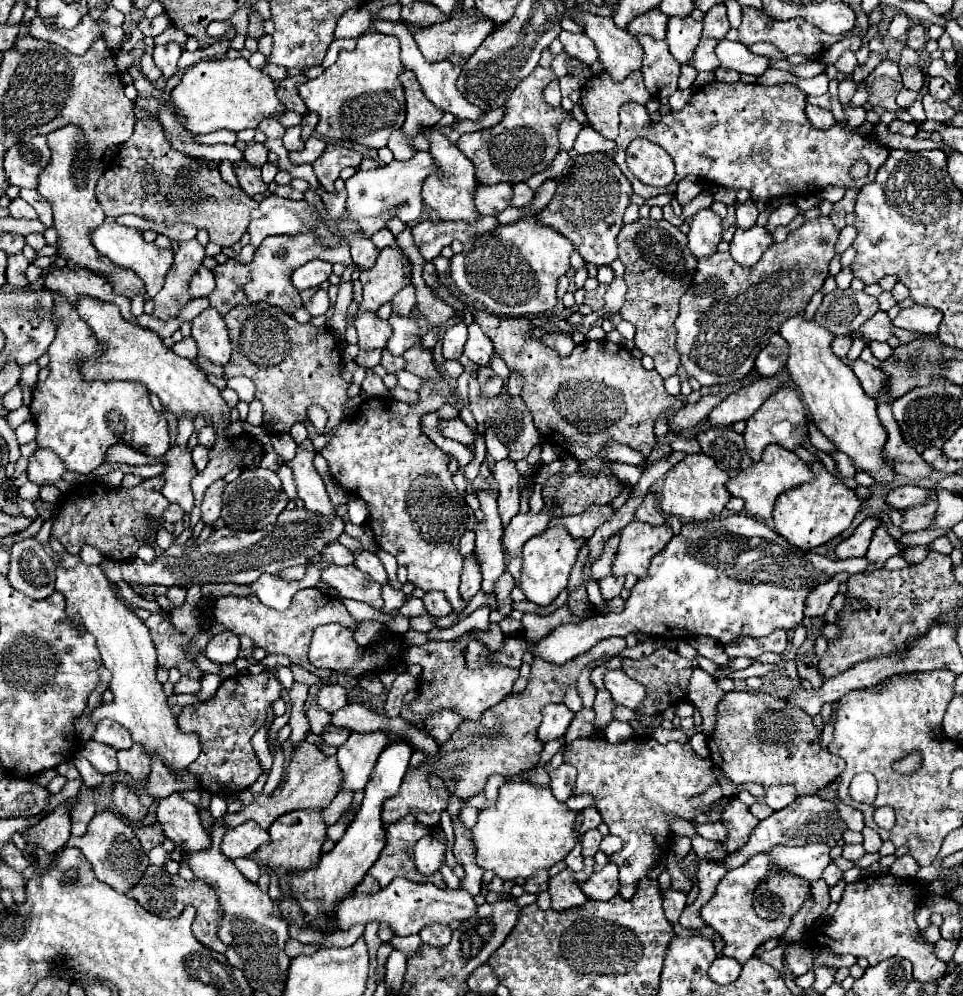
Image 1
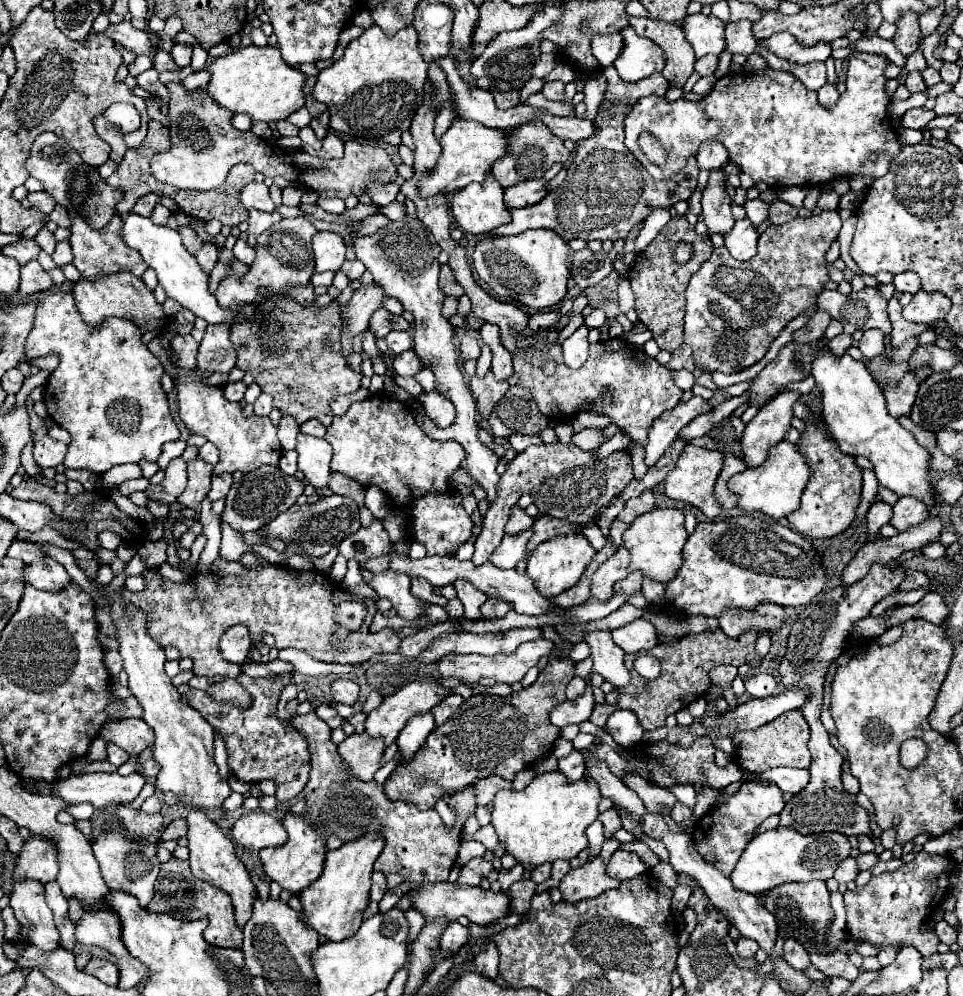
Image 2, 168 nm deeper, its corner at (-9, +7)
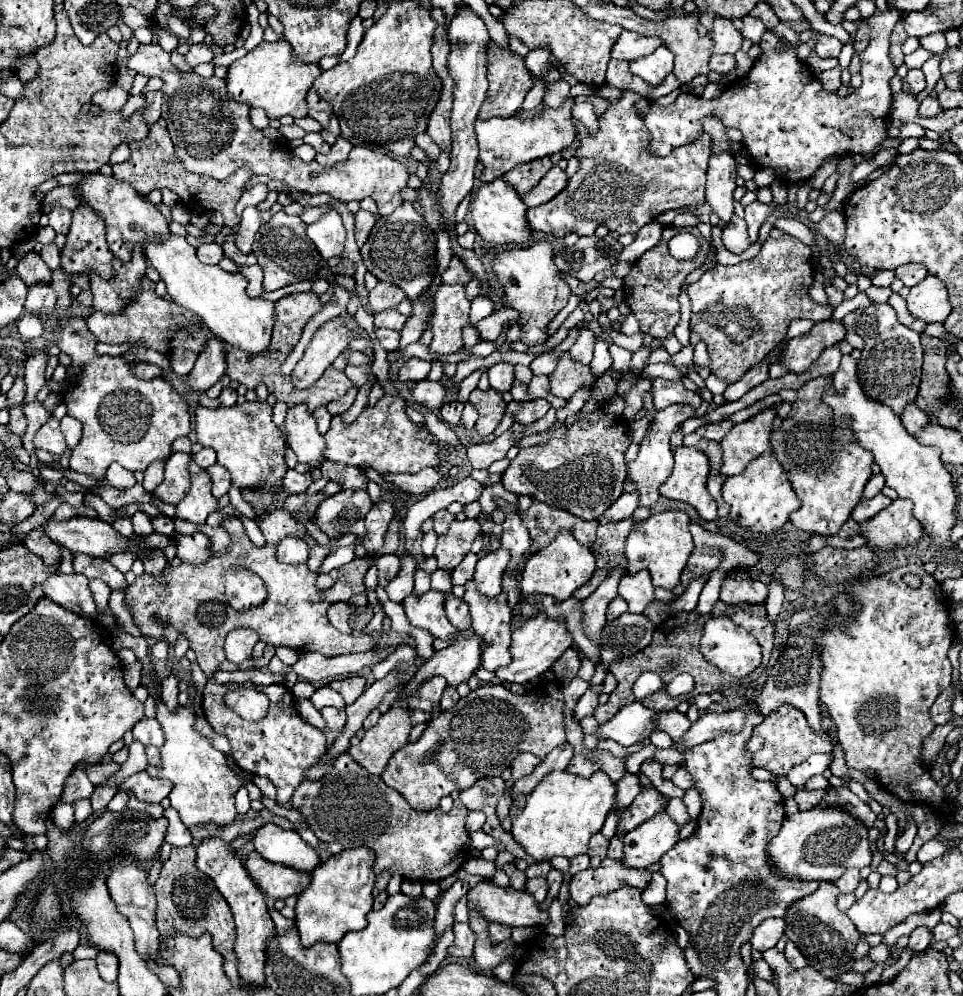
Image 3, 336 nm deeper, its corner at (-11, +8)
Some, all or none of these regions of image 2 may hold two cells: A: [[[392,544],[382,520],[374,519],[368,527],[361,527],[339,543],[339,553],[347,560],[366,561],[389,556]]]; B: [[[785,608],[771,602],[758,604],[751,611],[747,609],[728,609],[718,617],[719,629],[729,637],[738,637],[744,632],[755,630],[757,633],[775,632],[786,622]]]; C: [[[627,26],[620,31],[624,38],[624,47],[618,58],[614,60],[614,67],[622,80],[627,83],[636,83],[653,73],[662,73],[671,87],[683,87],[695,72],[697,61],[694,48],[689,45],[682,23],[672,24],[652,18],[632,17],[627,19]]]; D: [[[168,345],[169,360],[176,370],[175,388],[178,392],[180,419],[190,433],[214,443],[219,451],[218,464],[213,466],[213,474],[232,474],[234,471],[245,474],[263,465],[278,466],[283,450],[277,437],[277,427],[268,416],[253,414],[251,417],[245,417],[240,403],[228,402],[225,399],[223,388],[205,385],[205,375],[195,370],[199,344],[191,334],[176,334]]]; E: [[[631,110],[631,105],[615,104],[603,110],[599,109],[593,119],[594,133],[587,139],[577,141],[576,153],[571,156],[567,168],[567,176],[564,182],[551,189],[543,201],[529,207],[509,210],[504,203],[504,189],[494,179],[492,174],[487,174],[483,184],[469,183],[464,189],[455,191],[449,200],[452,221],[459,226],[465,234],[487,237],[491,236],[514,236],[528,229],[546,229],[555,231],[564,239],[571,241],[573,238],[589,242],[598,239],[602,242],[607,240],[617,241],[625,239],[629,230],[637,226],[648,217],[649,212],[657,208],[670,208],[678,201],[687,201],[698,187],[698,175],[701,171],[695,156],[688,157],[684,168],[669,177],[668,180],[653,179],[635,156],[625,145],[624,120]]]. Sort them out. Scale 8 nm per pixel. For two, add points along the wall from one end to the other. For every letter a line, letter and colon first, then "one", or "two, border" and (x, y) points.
A: one
B: one
C: two, border (627, 25), (638, 35), (655, 42), (664, 52), (664, 66), (661, 72)
D: two, border (170, 350), (173, 351), (178, 365), (184, 369), (194, 370)
E: two, border (511, 210), (510, 219), (505, 224), (494, 228), (490, 234)

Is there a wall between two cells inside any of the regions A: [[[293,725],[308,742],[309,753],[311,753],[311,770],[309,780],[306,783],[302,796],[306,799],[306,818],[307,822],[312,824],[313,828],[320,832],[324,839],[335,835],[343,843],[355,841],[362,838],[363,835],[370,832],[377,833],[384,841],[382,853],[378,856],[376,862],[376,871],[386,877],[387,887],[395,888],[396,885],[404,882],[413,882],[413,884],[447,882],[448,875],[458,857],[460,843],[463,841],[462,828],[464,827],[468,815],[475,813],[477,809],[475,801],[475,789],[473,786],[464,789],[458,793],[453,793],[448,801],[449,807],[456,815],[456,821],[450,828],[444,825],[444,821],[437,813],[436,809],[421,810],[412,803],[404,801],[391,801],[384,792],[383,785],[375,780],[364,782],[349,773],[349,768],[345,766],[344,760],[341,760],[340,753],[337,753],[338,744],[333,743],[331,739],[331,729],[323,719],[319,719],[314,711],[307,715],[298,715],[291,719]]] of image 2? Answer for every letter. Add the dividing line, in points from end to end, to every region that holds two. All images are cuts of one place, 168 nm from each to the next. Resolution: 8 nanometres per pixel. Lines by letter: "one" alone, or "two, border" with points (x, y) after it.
A: one

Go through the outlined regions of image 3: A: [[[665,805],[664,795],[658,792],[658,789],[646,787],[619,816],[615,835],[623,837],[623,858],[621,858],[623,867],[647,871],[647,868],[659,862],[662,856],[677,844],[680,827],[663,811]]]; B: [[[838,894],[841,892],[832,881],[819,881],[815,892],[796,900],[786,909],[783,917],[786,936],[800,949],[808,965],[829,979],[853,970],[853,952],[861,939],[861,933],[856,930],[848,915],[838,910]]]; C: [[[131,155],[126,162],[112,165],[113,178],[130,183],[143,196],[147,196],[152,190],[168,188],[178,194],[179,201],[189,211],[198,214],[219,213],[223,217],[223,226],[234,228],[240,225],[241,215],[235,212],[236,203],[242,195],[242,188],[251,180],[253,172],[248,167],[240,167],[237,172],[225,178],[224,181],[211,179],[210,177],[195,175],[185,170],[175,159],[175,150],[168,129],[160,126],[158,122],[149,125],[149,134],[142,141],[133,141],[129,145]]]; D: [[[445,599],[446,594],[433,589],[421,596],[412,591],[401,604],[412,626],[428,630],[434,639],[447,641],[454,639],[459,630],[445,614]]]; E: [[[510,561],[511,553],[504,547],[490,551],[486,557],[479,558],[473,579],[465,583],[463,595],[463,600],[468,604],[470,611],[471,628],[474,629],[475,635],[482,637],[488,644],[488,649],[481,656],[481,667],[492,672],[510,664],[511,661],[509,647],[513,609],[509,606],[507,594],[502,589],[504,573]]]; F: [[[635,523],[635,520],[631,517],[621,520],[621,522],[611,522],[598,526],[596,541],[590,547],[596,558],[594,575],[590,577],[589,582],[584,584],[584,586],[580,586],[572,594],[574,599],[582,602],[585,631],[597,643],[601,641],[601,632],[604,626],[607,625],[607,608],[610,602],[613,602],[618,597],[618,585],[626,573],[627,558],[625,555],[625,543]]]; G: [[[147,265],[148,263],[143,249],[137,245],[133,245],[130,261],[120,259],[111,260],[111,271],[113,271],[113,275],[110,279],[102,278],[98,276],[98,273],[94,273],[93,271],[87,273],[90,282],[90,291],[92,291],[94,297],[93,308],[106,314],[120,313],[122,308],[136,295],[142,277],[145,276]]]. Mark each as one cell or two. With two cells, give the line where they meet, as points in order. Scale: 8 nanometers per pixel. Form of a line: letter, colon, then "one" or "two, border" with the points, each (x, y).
A: two, border (662, 811), (650, 816), (622, 836)
B: one
C: one
D: one
E: two, border (472, 579), (475, 581), (476, 588), (482, 594), (493, 596), (502, 591)
F: two, border (625, 568), (619, 565), (612, 568), (593, 592), (582, 602)
G: one

